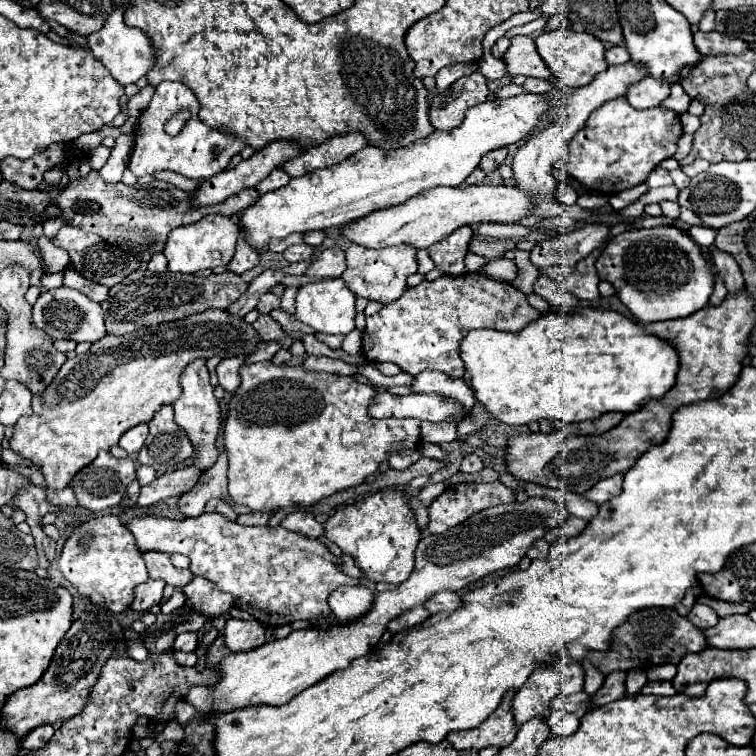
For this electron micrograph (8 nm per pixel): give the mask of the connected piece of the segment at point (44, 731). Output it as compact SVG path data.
M41 725L41 727L35 727L35 729L29 731L27 737L23 739L23 747L25 747L25 749L43 747L43 743L47 743L47 739L51 739L53 731L55 731L53 725Z

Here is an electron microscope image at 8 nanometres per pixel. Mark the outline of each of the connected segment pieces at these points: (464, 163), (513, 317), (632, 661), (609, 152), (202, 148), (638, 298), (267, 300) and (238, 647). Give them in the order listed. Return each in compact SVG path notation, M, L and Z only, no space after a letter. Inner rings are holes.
M531 93L479 103L467 109L463 123L451 131L433 131L429 137L393 151L367 147L367 151L359 151L339 165L291 179L285 187L261 195L257 203L243 209L237 227L247 243L263 255L269 253L273 239L281 241L289 233L343 227L361 215L365 217L371 211L401 205L433 187L459 187L487 151L507 147L527 137L547 109L545 97Z
M479 273L459 277L443 275L431 283L419 283L415 287L415 297L411 297L411 291L413 289L403 293L397 301L385 305L379 313L367 317L367 327L363 331L363 357L369 363L395 363L401 371L413 377L433 369L461 379L465 365L459 357L459 343L469 331L519 331L541 317L541 313L527 303L519 289Z
M675 609L671 611L637 611L631 615L631 623L627 627L619 627L615 631L615 643L611 643L611 651L607 655L589 655L589 661L605 675L611 671L629 671L629 669L649 669L653 665L663 663L645 663L645 661L671 661L677 665L683 655L697 653L707 647L707 639L703 631L699 631L687 617L681 617Z
M613 99L613 103L605 103L587 119L585 129L581 129L571 143L567 143L567 153L555 161L557 169L563 169L569 177L577 179L585 189L615 195L619 191L631 189L635 185L645 183L649 173L663 161L675 155L677 139L683 135L683 125L679 115L663 105L651 107L647 111L639 111L627 103L627 99Z
M163 81L161 85L157 85L149 107L139 117L139 129L135 131L135 149L129 159L131 173L135 177L143 177L147 173L159 173L169 169L189 179L209 179L225 171L231 157L237 155L247 143L229 131L211 129L209 125L201 123L197 117L197 111L199 111L199 103L193 91L189 91L183 83ZM181 111L189 111L191 117L185 121L179 135L171 137L165 133L165 123ZM181 167L187 167L187 171L181 171Z
M675 225L631 229L613 237L601 251L595 267L599 279L609 281L615 287L621 303L643 325L689 317L691 313L707 305L713 291L711 269L707 267L707 263L703 263L701 247ZM667 281L671 281L671 293L651 293L655 289L661 289Z
M265 293L265 295L261 297L257 309L259 309L261 313L271 313L271 311L277 309L279 305L281 305L281 299L279 299L277 295L273 295L273 293Z
M229 619L225 625L225 643L233 653L247 653L265 643L265 625L259 621Z

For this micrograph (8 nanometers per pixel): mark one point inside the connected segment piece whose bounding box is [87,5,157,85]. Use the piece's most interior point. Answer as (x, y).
(128, 54)

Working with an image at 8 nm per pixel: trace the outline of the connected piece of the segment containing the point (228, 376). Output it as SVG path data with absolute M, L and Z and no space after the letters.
M231 357L231 359L223 359L217 365L217 377L219 377L219 385L227 391L227 393L235 393L239 389L241 377L239 377L239 369L243 365L245 357Z

